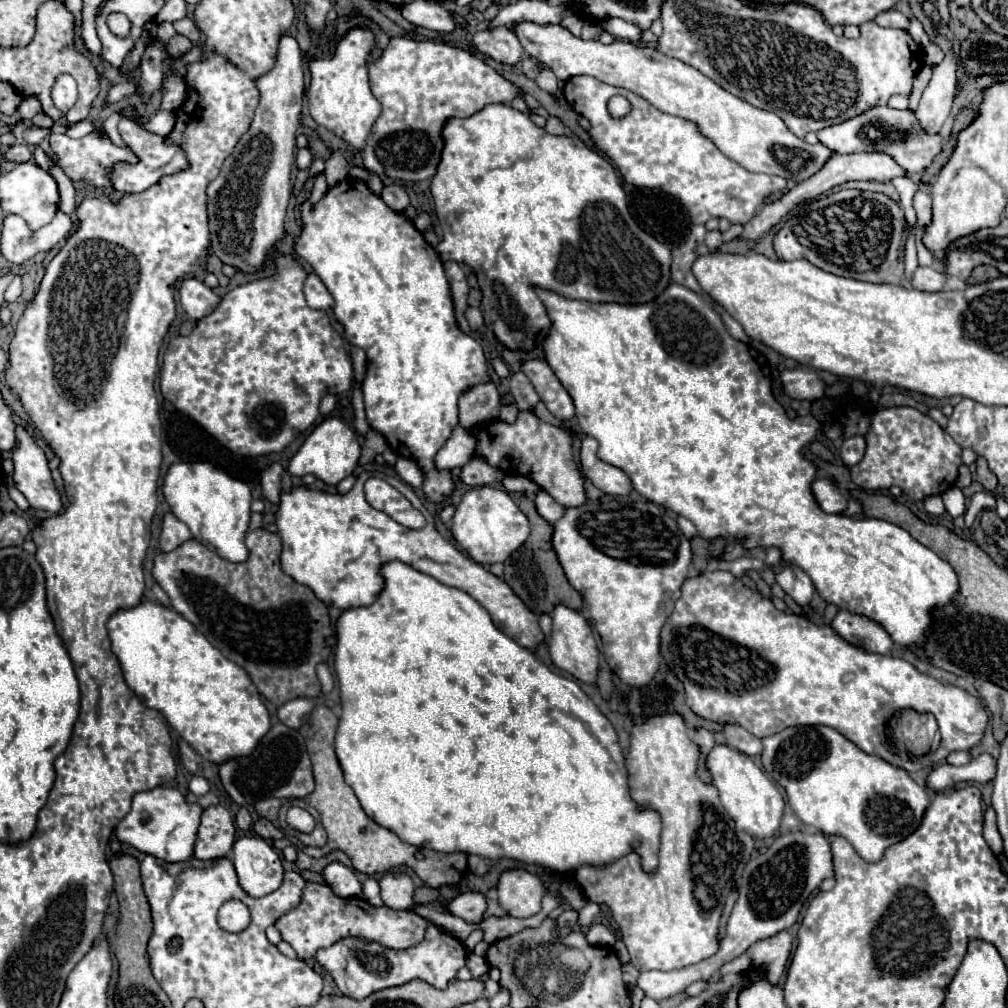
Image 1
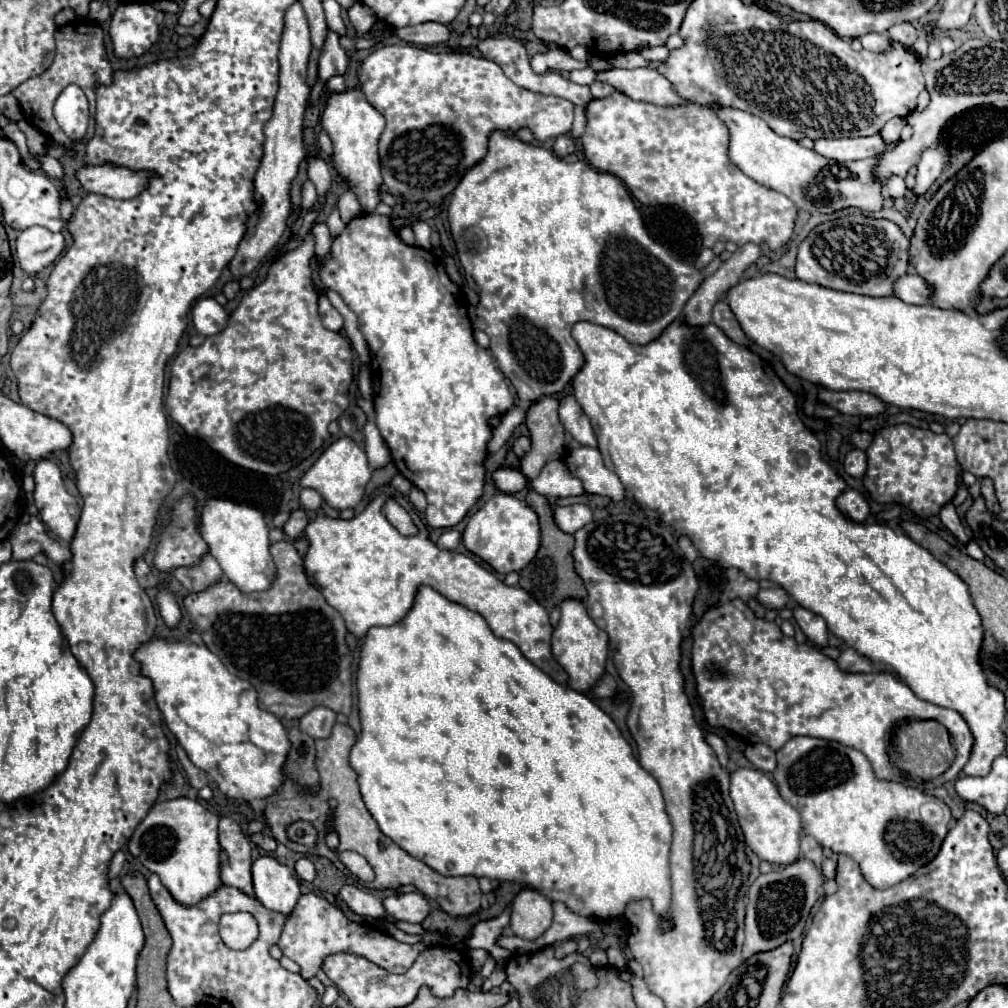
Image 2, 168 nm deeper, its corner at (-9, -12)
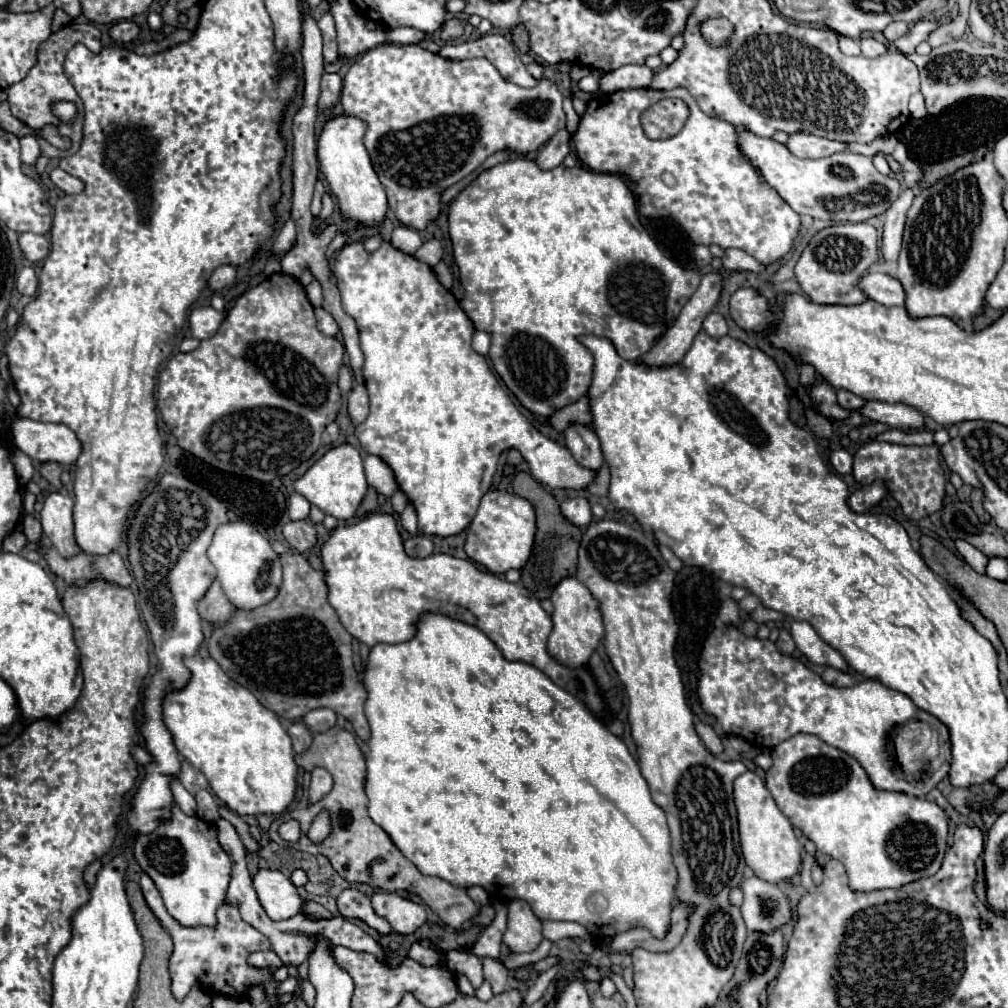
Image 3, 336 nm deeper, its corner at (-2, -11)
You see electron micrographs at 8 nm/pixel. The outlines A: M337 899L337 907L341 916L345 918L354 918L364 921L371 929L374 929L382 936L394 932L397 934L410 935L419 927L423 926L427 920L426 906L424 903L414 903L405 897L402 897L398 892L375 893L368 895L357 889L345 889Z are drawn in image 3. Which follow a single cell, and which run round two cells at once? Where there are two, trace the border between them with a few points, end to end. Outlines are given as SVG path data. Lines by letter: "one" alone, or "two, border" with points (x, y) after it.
A: two, border (370, 895), (372, 908), (388, 922), (393, 931)

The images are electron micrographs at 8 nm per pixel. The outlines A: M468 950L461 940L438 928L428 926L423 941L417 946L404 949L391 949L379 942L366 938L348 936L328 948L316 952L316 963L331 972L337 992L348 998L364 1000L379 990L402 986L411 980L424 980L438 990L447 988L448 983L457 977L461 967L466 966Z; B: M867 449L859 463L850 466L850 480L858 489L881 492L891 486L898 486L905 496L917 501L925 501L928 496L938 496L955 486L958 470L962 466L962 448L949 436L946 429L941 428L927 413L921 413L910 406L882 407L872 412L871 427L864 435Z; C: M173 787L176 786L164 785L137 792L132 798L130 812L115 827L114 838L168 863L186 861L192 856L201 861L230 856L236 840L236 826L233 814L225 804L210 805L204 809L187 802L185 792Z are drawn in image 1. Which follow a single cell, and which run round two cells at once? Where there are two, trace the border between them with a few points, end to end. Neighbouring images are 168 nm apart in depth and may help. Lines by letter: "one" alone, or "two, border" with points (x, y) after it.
A: one
B: one
C: two, border (203, 808), (193, 844), (194, 855)

